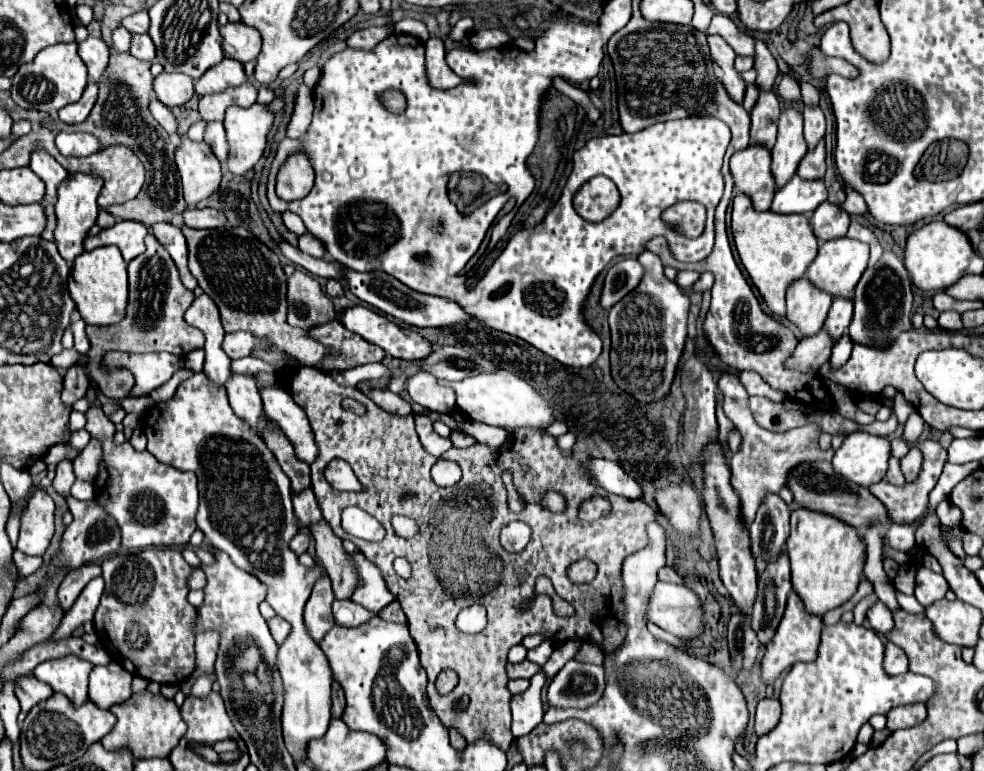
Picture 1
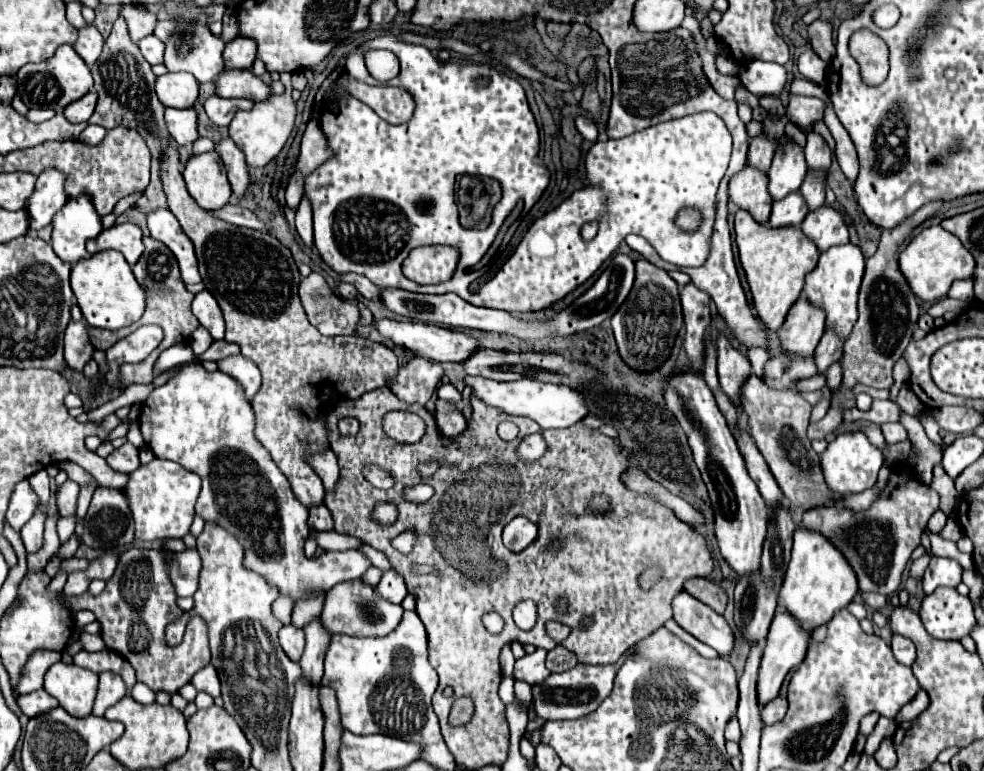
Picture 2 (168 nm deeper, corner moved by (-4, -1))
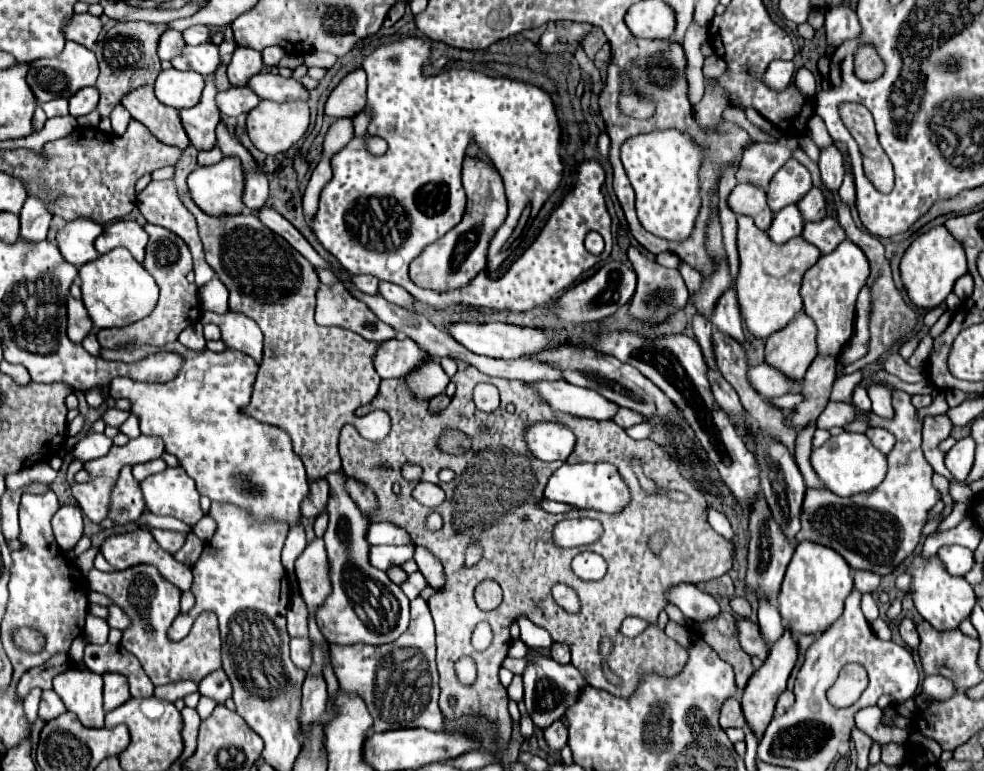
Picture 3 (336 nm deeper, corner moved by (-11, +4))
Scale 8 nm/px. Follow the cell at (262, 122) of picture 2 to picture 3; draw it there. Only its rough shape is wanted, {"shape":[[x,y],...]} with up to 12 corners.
{"shape":[[303,99],[261,101],[247,115],[249,139],[265,155],[305,135]]}

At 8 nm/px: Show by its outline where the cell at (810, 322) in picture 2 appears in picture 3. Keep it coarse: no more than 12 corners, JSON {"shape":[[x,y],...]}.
{"shape":[[799,311],[767,337],[765,361],[801,379],[817,355],[815,321]]}

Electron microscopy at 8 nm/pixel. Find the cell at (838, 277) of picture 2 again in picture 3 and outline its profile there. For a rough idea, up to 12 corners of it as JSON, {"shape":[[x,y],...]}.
{"shape":[[849,239],[807,269],[803,311],[819,353],[851,339],[857,293],[869,277]]}

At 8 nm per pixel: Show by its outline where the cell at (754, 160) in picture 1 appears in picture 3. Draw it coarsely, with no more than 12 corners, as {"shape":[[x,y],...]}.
{"shape":[[737,183],[729,207],[767,231],[773,211],[761,185]]}

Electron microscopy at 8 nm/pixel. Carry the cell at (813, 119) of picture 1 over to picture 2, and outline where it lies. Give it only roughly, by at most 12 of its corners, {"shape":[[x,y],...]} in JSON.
{"shape":[[808,130],[806,164],[828,174],[832,152],[822,136]]}

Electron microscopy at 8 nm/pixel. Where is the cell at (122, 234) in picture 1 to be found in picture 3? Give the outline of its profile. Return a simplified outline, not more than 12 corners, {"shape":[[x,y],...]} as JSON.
{"shape":[[137,221],[109,223],[95,241],[101,255],[127,247],[143,263],[147,233]]}

